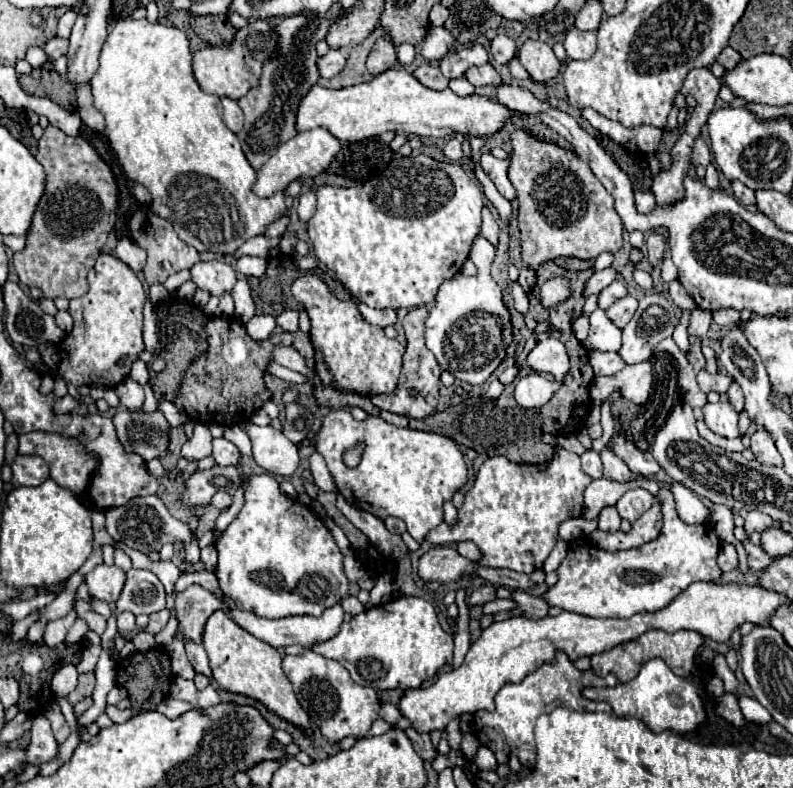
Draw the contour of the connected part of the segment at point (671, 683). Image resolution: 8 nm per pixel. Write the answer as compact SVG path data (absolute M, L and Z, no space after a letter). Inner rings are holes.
M661 658L645 662L641 672L629 682L619 682L613 688L583 688L581 694L589 700L609 702L613 714L617 716L633 716L643 720L651 732L673 730L679 734L687 734L705 720L703 702L697 694L697 688L685 678L673 674L673 670Z

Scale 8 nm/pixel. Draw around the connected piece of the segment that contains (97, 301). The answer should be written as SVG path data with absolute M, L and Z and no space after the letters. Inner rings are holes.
M101 254L87 278L89 278L89 292L80 298L71 299L81 302L81 314L83 314L85 326L75 326L73 332L67 334L67 338L59 344L57 350L59 350L61 362L57 372L65 378L65 382L71 382L73 386L103 384L107 388L115 388L121 380L127 378L133 360L137 360L137 354L145 350L141 330L143 330L143 304L147 300L147 294L137 274L113 254Z

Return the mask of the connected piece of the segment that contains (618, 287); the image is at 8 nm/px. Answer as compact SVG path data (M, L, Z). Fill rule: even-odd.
M615 280L613 284L609 284L601 294L599 294L599 308L609 308L613 302L625 298L629 292L627 292L627 286L619 280Z

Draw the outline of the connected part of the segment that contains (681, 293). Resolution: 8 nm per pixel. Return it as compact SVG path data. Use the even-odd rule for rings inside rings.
M673 280L671 284L669 284L669 296L671 296L671 300L681 308L681 310L691 310L691 308L697 308L697 304L693 302L693 298L685 292L685 288L679 284L679 280Z

